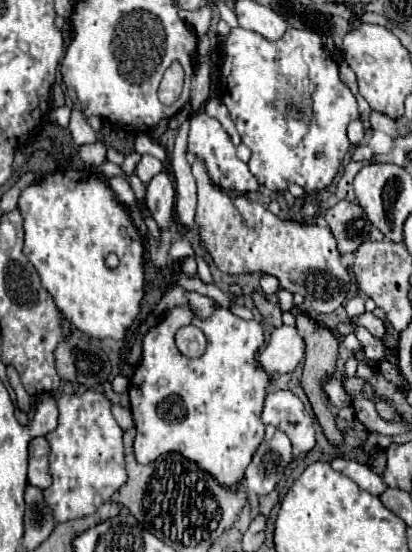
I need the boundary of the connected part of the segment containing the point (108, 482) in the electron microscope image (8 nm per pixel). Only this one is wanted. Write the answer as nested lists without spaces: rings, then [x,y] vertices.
[[[94,390],[84,394],[62,394],[58,398],[58,428],[46,434],[50,444],[52,486],[44,490],[44,502],[56,522],[68,522],[94,514],[126,482],[122,428],[110,414],[106,396]]]

